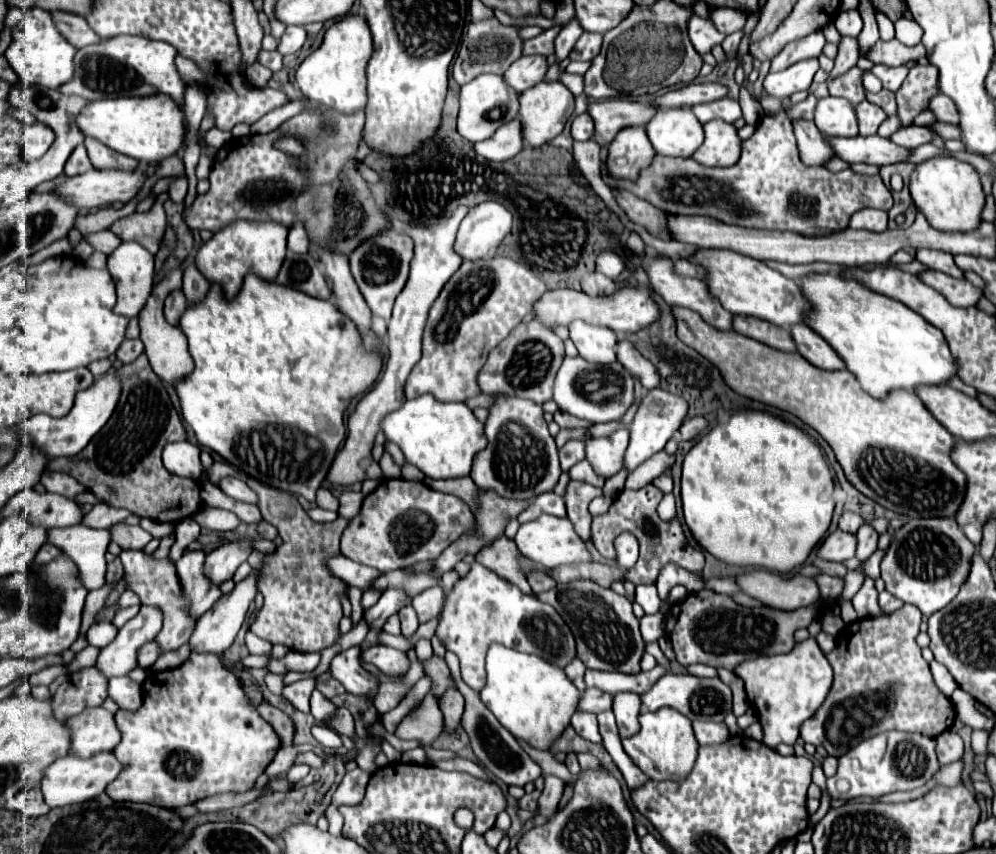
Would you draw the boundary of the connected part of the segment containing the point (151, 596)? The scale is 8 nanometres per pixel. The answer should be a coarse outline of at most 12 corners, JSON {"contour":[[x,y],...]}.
{"contour":[[122,551],[126,589],[158,607],[164,651],[190,639],[196,617],[176,567]]}

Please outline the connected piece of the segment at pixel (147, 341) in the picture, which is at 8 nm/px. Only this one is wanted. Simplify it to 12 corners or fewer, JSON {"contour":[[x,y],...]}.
{"contour":[[182,271],[154,287],[140,321],[144,353],[162,381],[176,387],[194,371],[186,335],[162,313],[182,287]]}

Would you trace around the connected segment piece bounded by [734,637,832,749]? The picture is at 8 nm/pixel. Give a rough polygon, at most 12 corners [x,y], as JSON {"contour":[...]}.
{"contour":[[812,637],[734,673],[762,743],[796,743],[832,685]]}

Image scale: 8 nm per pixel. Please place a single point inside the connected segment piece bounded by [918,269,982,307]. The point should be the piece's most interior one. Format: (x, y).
(960, 293)

